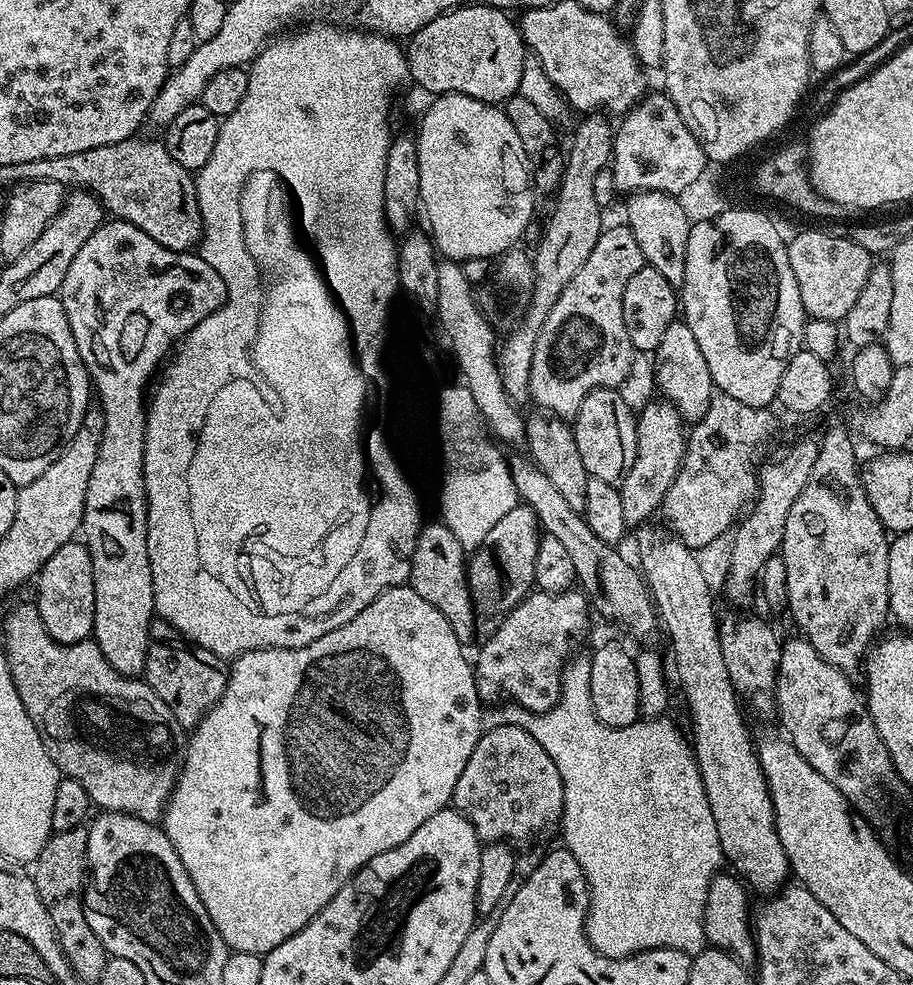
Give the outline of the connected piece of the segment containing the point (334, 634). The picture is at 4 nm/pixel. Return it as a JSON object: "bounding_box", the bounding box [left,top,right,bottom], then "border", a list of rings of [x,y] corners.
{"bounding_box":[162,586,482,957],"border":[[[401,586],[388,588],[382,594],[378,594],[378,598],[374,598],[374,602],[370,602],[370,606],[366,606],[366,610],[358,614],[358,618],[350,618],[346,626],[338,626],[338,630],[330,630],[330,634],[322,634],[322,638],[310,642],[305,648],[255,648],[231,661],[227,669],[228,681],[222,698],[196,723],[195,728],[191,729],[187,737],[186,747],[182,752],[180,777],[177,778],[172,788],[172,797],[168,799],[168,804],[162,813],[162,827],[170,838],[170,846],[178,850],[178,858],[182,858],[182,866],[186,866],[186,874],[190,874],[190,882],[194,882],[194,890],[198,890],[198,898],[202,898],[202,906],[206,906],[206,914],[210,914],[210,922],[214,922],[218,934],[222,934],[222,942],[226,942],[229,950],[242,954],[258,954],[263,957],[270,950],[274,950],[274,946],[282,946],[286,938],[298,934],[298,930],[305,928],[328,905],[330,898],[338,894],[341,886],[370,858],[386,850],[394,850],[394,846],[406,842],[406,838],[410,838],[410,834],[414,834],[414,830],[418,830],[418,827],[426,822],[426,818],[430,818],[451,801],[452,791],[458,782],[458,774],[462,774],[462,766],[466,766],[466,762],[469,761],[470,755],[474,752],[474,746],[480,741],[482,731],[482,725],[480,725],[482,701],[476,689],[476,674],[473,665],[469,657],[468,660],[464,657],[464,648],[465,645],[454,634],[450,622],[446,622],[446,618],[442,618],[442,614],[438,614],[438,610],[434,610],[434,606],[430,606],[430,602],[422,598],[422,594],[418,594],[410,586]]]}

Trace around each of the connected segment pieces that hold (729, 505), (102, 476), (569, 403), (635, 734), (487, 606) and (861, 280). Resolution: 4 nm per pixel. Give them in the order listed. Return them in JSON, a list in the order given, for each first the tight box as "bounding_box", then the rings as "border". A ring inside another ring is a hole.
[{"bounding_box":[659,393,776,550],"border":[[[717,393],[713,395],[706,414],[693,423],[686,436],[680,469],[674,482],[670,482],[659,510],[659,515],[664,516],[663,527],[688,548],[701,550],[707,544],[714,543],[728,527],[729,531],[741,519],[742,513],[756,499],[758,460],[776,432],[776,420],[771,412],[771,409],[748,406],[730,395]]]},{"bounding_box":[58,218,227,678],"border":[[[112,218],[101,224],[98,230],[94,230],[94,234],[90,234],[90,238],[86,238],[86,243],[82,245],[82,250],[78,250],[74,262],[70,262],[70,270],[66,270],[66,278],[62,278],[62,286],[58,295],[62,306],[66,310],[66,318],[70,322],[70,330],[74,334],[74,342],[78,346],[80,361],[84,363],[88,371],[88,378],[91,387],[94,389],[95,399],[96,396],[100,399],[98,407],[104,419],[102,438],[98,446],[98,462],[94,462],[94,471],[91,472],[90,482],[86,486],[84,523],[82,525],[82,542],[88,548],[90,558],[94,562],[94,626],[92,627],[91,639],[96,641],[98,650],[102,650],[106,662],[110,662],[110,666],[114,666],[114,670],[118,674],[136,678],[143,673],[146,666],[146,650],[150,643],[148,635],[150,634],[150,626],[152,625],[156,611],[156,607],[154,606],[154,582],[150,574],[150,558],[148,557],[148,547],[146,546],[146,530],[148,529],[148,495],[144,489],[146,393],[149,391],[158,369],[165,363],[169,353],[173,351],[174,345],[183,340],[191,328],[198,326],[198,322],[202,322],[202,318],[214,314],[219,307],[223,306],[224,300],[227,298],[227,290],[222,282],[222,278],[216,276],[214,266],[210,266],[195,251],[175,252],[158,242],[154,242],[154,238],[150,238],[150,234],[146,234],[146,230],[138,230],[138,226],[134,226],[130,222]]]},{"bounding_box":[529,223,646,418],"border":[[[627,223],[605,227],[582,270],[566,282],[554,310],[542,322],[534,358],[530,362],[529,394],[537,409],[557,418],[575,417],[586,394],[596,388],[619,389],[630,374],[634,349],[622,318],[622,294],[626,282],[646,267],[642,249],[634,242]]]},{"bounding_box":[491,651,725,960],"border":[[[577,651],[564,665],[564,679],[560,682],[560,700],[545,712],[528,712],[525,708],[519,708],[517,704],[508,702],[503,706],[491,709],[493,725],[517,724],[524,728],[554,758],[554,766],[558,766],[558,774],[562,774],[562,786],[564,787],[564,828],[563,847],[578,858],[578,866],[582,866],[582,874],[588,883],[588,914],[584,917],[584,933],[594,946],[596,952],[609,956],[615,960],[622,960],[626,956],[633,956],[646,950],[655,948],[669,948],[670,950],[682,950],[686,955],[695,958],[698,953],[704,951],[706,941],[704,939],[704,907],[706,906],[706,894],[712,881],[712,877],[721,871],[725,863],[722,854],[722,846],[718,842],[718,826],[714,826],[714,814],[710,810],[710,802],[706,798],[706,786],[702,786],[702,774],[696,765],[696,754],[690,743],[689,737],[680,733],[680,728],[674,721],[668,720],[667,715],[655,718],[641,718],[636,723],[625,728],[606,726],[596,716],[596,711],[590,698],[590,666],[591,655],[586,651]]]},{"bounding_box":[466,502,542,617],"border":[[[520,502],[508,514],[503,515],[493,527],[479,549],[471,553],[466,564],[468,589],[477,613],[499,617],[516,607],[533,591],[534,558],[538,558],[538,546],[542,529],[534,510]]]},{"bounding_box":[787,232,874,322],"border":[[[800,232],[793,240],[787,241],[788,257],[790,258],[790,270],[794,270],[794,279],[798,282],[798,294],[802,294],[802,306],[805,313],[811,318],[826,318],[837,322],[843,321],[846,314],[850,314],[850,306],[854,306],[855,299],[858,294],[862,294],[862,286],[866,286],[866,278],[870,278],[870,270],[874,263],[873,253],[867,252],[862,246],[858,246],[858,242],[854,242],[847,235],[835,236],[832,232]]]}]

